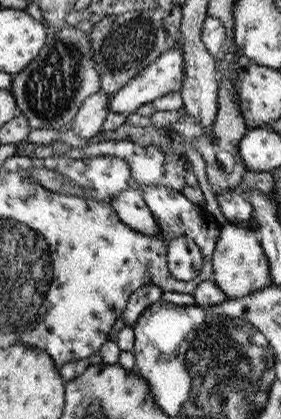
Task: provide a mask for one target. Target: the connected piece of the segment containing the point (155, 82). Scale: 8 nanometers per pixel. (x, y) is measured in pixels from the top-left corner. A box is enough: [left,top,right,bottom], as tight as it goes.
[109,38,185,115]

